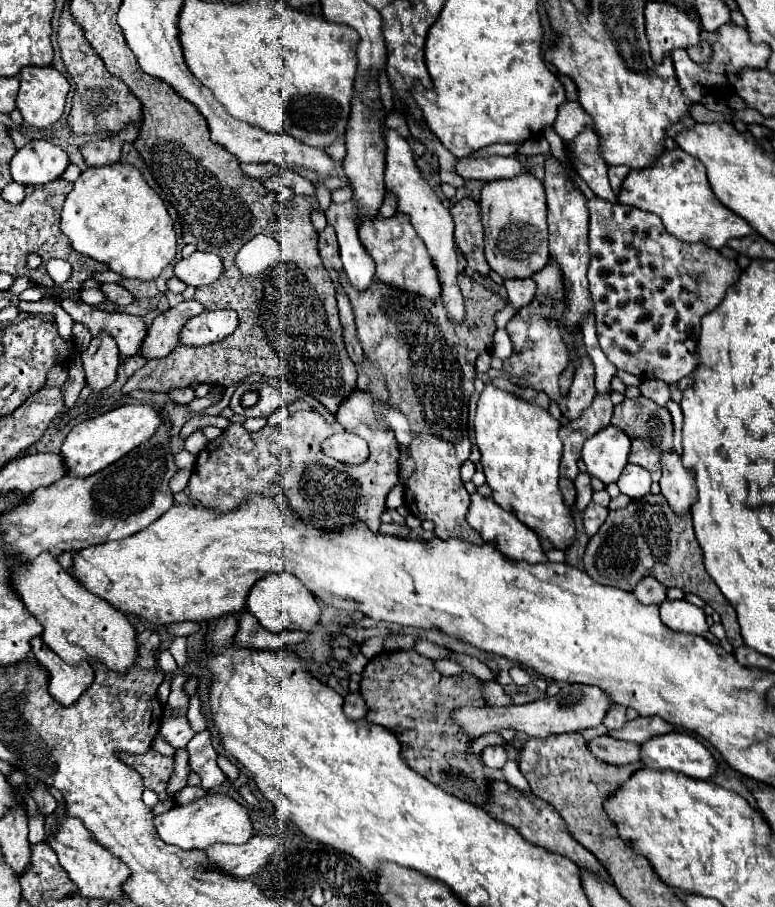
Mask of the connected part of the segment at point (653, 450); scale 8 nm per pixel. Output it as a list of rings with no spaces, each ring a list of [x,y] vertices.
[[[636,397],[636,399],[624,399],[620,405],[614,407],[614,417],[612,417],[612,425],[626,431],[626,435],[630,437],[632,441],[632,449],[630,449],[630,457],[628,457],[628,463],[634,463],[634,465],[640,465],[644,469],[650,471],[652,479],[658,481],[660,479],[660,457],[666,451],[672,451],[672,435],[674,435],[674,429],[672,429],[672,417],[668,413],[666,407],[660,407],[656,403],[652,403],[650,399],[646,397]]]

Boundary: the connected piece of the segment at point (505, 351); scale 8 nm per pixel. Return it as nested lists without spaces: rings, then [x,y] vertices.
[[[498,329],[494,333],[494,351],[492,355],[498,357],[498,359],[508,359],[512,353],[512,343],[510,343],[510,337],[504,329]]]

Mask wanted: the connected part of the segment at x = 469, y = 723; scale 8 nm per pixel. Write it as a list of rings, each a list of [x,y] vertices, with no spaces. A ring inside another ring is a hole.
[[[564,685],[560,689],[558,695],[554,697],[546,697],[540,701],[532,701],[526,705],[510,705],[510,707],[462,707],[458,711],[452,713],[454,721],[470,733],[470,737],[480,737],[484,733],[500,733],[502,729],[514,729],[514,731],[522,731],[528,737],[548,737],[548,735],[560,735],[560,733],[574,733],[574,731],[582,731],[588,727],[598,727],[606,715],[606,711],[610,709],[612,701],[608,699],[608,695],[604,691],[600,691],[598,687],[590,687],[590,685]]]

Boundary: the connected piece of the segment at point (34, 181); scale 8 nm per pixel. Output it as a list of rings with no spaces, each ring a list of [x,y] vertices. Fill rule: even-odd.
[[[34,139],[10,161],[10,171],[16,183],[22,185],[44,185],[54,179],[60,179],[66,167],[70,165],[70,159],[66,151],[62,151],[58,145],[44,141],[44,139]]]

